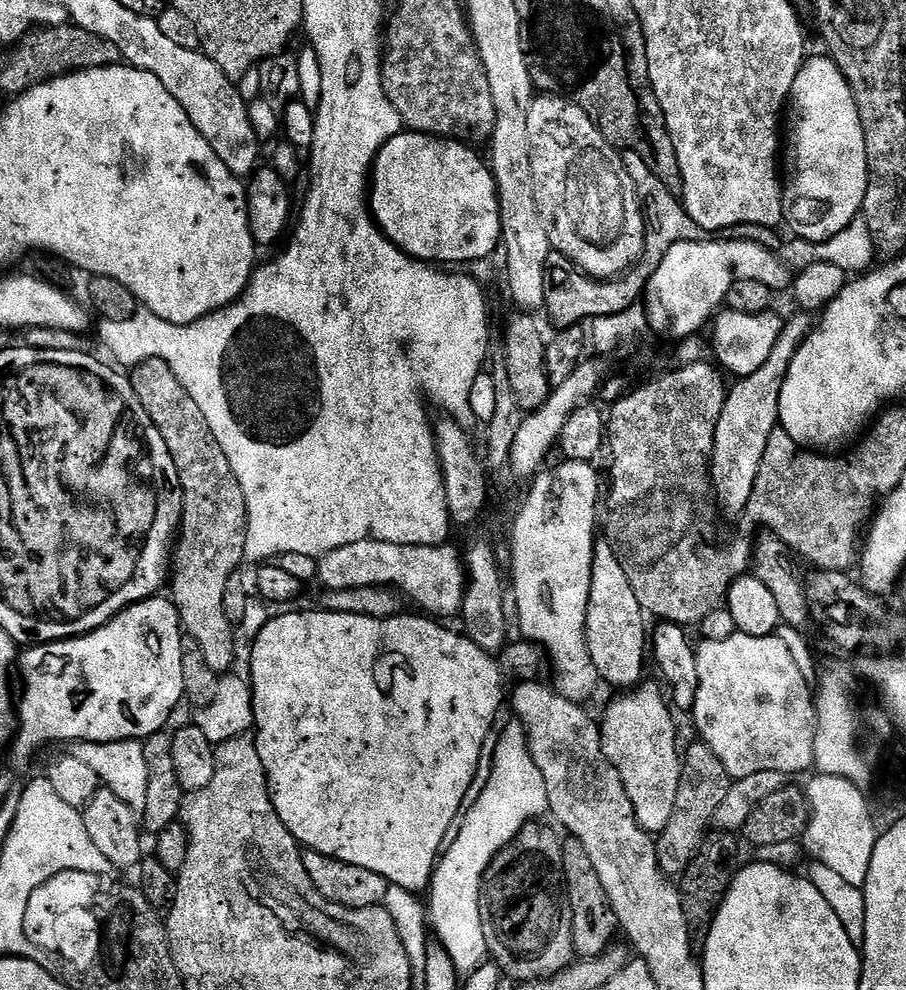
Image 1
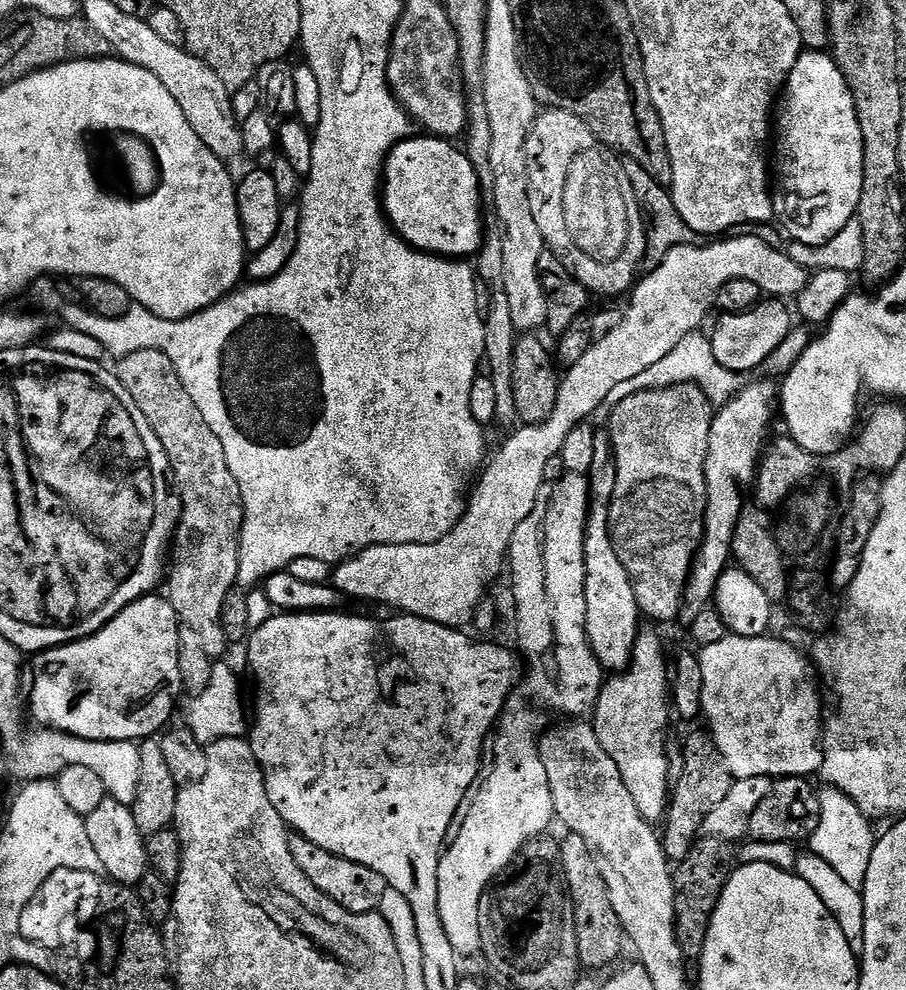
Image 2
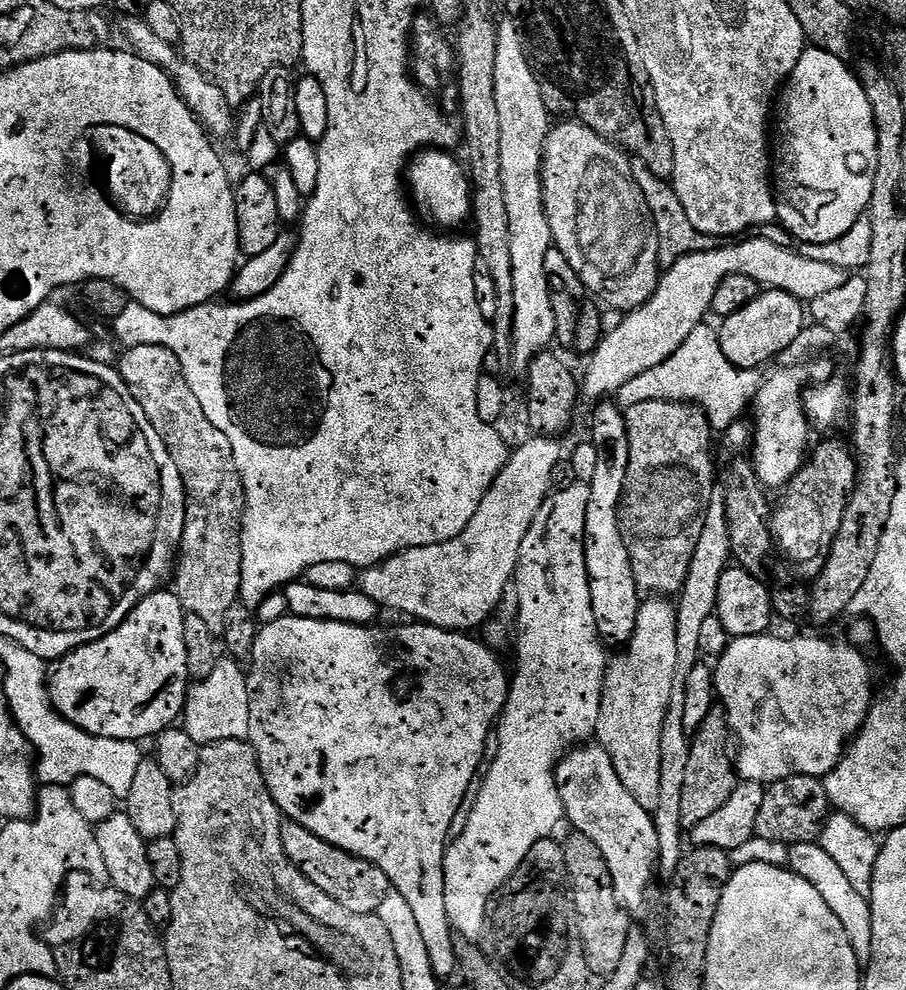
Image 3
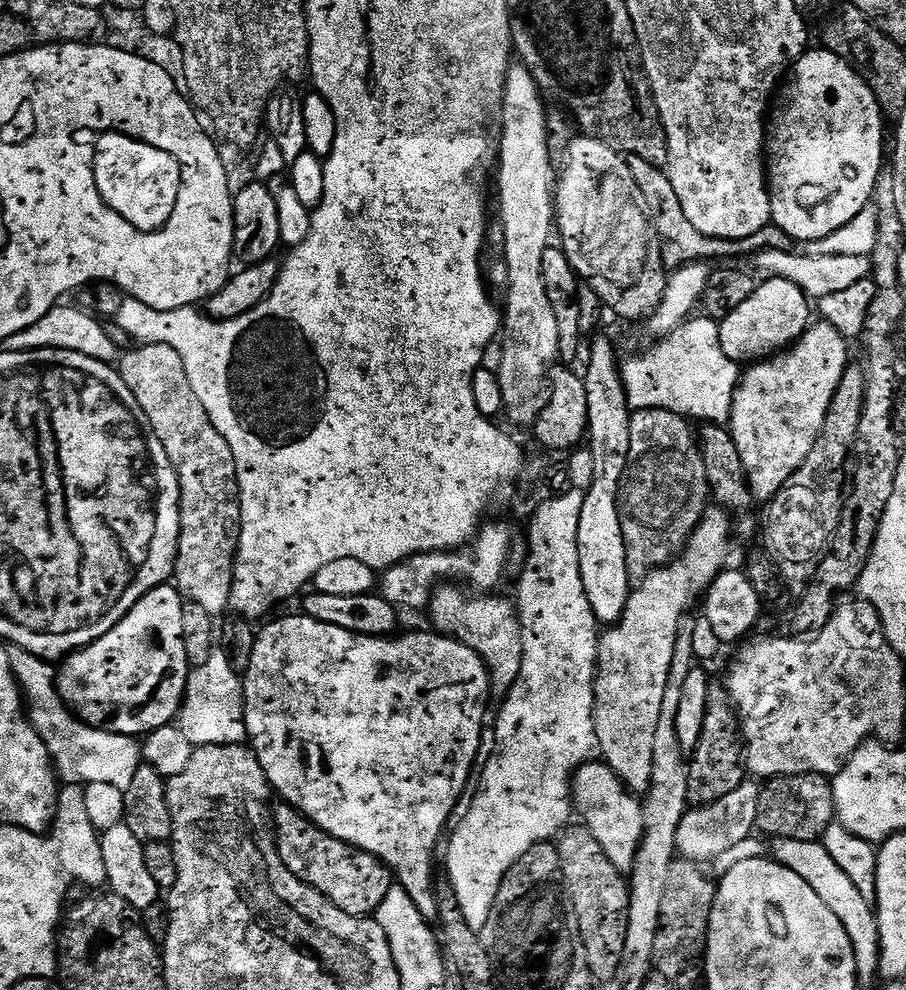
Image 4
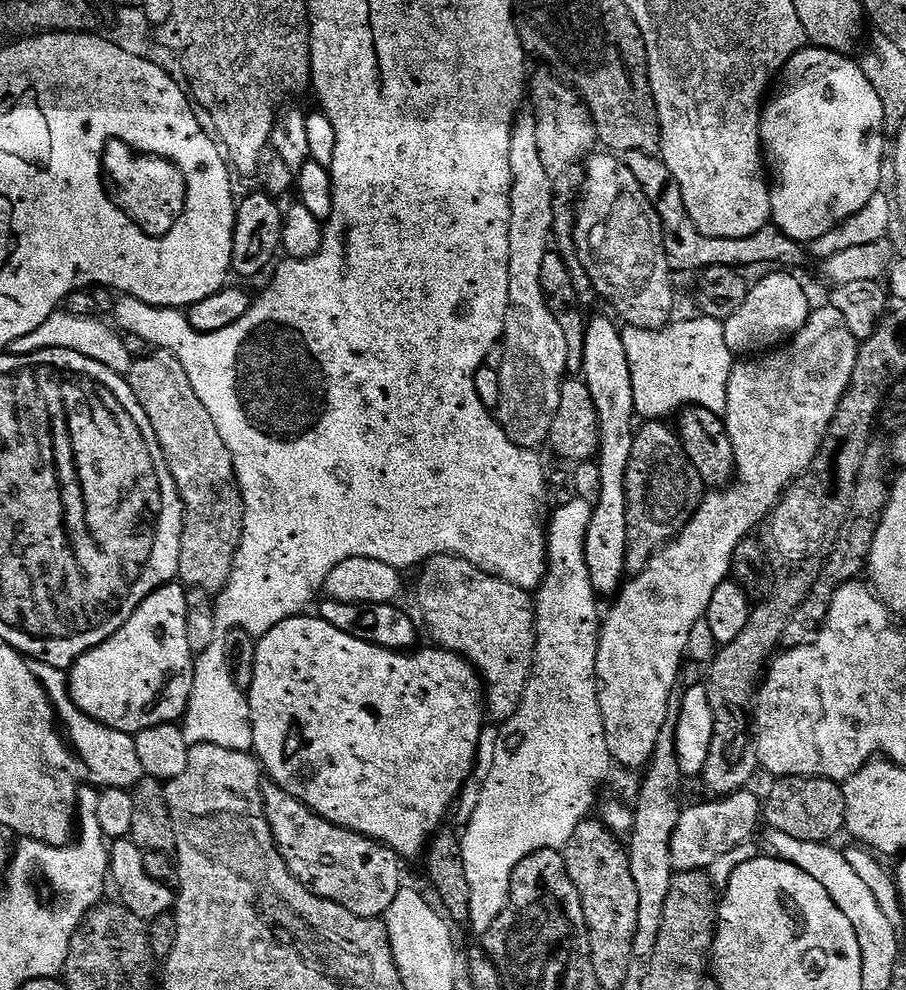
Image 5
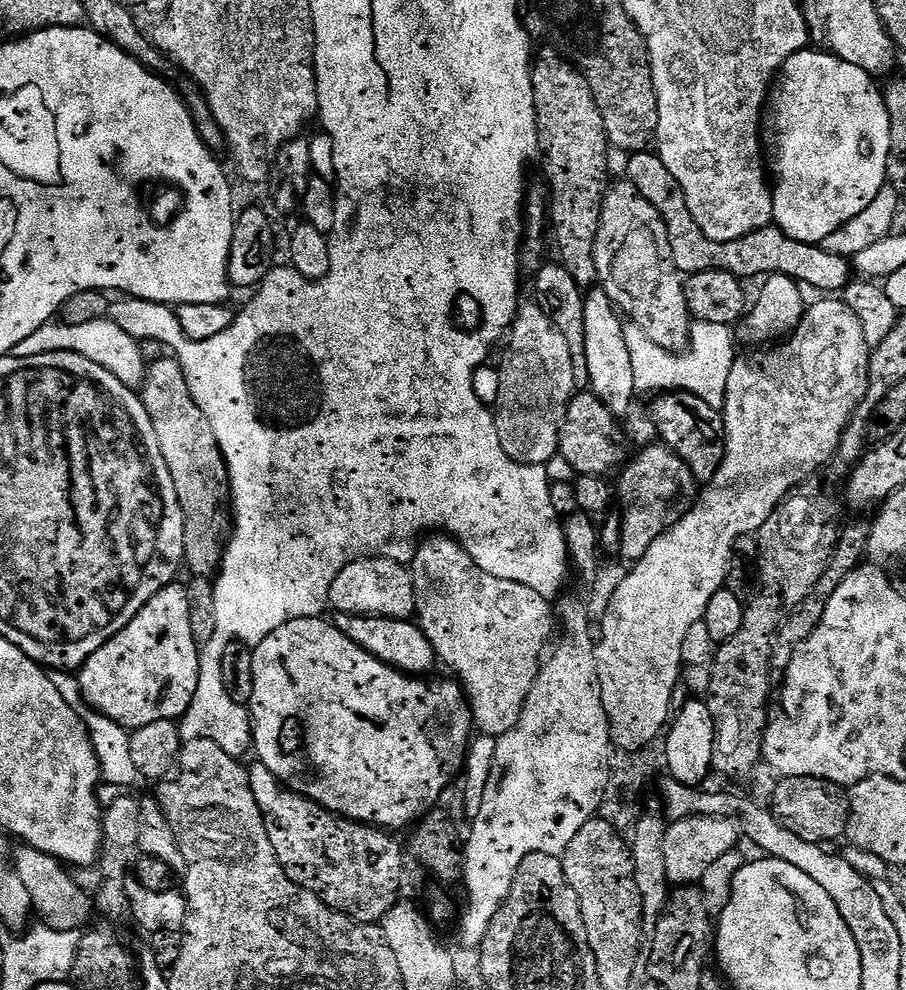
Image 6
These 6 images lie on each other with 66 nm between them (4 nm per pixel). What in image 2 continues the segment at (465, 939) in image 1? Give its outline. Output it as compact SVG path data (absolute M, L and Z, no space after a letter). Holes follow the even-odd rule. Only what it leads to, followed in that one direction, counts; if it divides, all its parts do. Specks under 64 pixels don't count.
M514 708L505 711L494 732L496 765L489 776L487 773L483 777L478 791L471 797L462 816L462 834L445 847L438 866L442 924L446 926L446 934L450 934L450 946L454 946L456 955L461 958L481 951L482 901L490 885L511 869L512 861L528 841L549 831L548 823L556 816L546 766L540 757L536 716L528 708Z

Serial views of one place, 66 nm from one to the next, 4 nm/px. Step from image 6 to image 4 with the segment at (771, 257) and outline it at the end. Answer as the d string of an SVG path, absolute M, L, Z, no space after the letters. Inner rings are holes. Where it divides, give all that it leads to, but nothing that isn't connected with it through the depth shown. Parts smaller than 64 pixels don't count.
M637 156L627 157L630 166L630 174L634 174L634 182L638 182L638 190L642 190L642 198L646 202L648 216L652 225L656 227L656 233L660 235L660 249L662 250L662 262L665 269L675 270L685 268L688 264L701 262L732 262L735 256L748 256L758 252L770 250L782 250L791 252L794 248L792 237L775 226L769 226L758 230L758 234L750 234L750 238L741 240L723 240L702 234L702 230L694 230L690 218L682 211L682 202L678 202L678 194L674 194L674 186L670 186L670 178L664 168L654 166Z

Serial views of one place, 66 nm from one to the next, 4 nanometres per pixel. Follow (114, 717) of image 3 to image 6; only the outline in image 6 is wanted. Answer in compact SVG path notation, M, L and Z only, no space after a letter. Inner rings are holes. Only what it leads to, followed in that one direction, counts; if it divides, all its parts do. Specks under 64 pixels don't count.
M173 582L165 586L158 594L154 594L150 598L150 602L146 602L146 606L142 606L142 610L138 610L138 614L128 621L128 625L121 628L118 634L114 634L114 638L110 638L94 654L90 654L87 662L78 669L78 692L79 695L84 695L84 700L88 703L87 707L91 711L100 712L106 718L110 718L116 723L117 729L120 730L124 730L124 728L135 730L142 726L150 726L150 722L162 722L163 720L179 721L194 700L199 680L199 658L200 648L194 638L194 630L190 630L190 598L188 597L187 587L183 583Z

